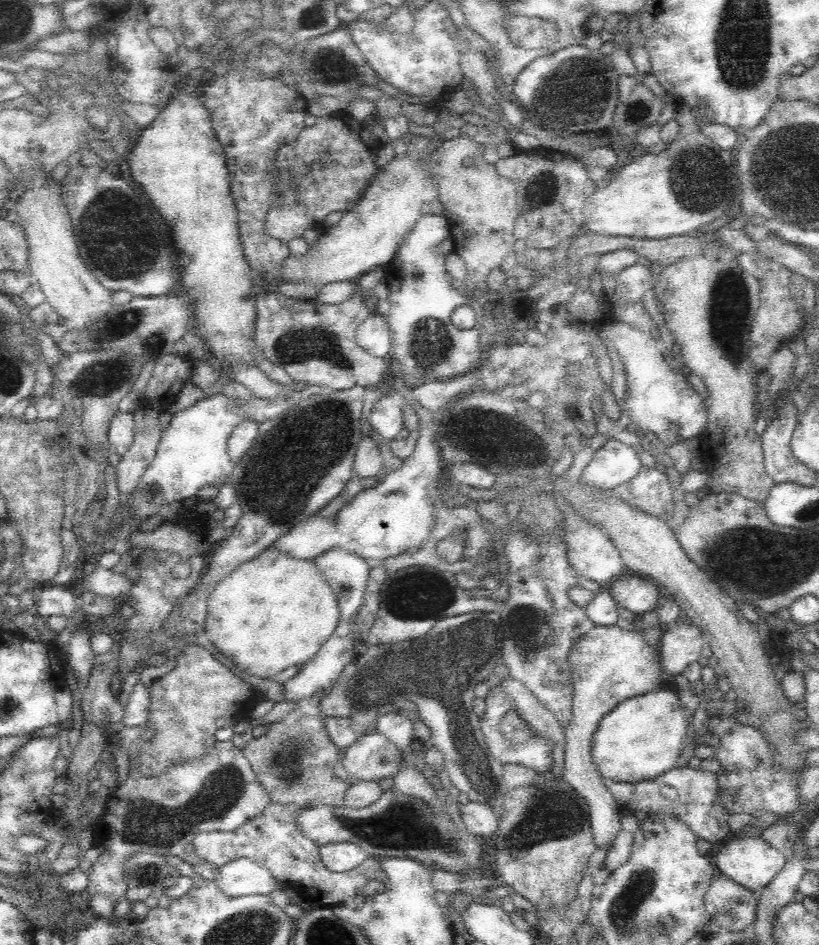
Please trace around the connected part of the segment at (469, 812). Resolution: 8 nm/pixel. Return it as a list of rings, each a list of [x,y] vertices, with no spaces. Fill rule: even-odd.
[[[469,801],[464,806],[460,806],[462,827],[468,833],[481,840],[489,840],[494,837],[497,831],[499,817],[494,810],[480,802]]]

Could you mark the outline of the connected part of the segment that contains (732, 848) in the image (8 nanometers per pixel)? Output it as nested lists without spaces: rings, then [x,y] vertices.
[[[747,830],[745,837],[726,842],[716,858],[712,858],[718,872],[732,879],[734,882],[758,893],[783,868],[786,856],[774,849],[756,834],[754,830]]]

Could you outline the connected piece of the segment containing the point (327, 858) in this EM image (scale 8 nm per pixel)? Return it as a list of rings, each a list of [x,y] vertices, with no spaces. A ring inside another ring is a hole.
[[[338,842],[320,847],[319,855],[328,870],[340,873],[356,868],[369,857],[369,852],[354,842]]]

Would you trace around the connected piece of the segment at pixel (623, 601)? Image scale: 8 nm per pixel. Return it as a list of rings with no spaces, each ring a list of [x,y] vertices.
[[[620,576],[608,588],[618,608],[626,608],[633,614],[655,610],[662,589],[646,576]]]

